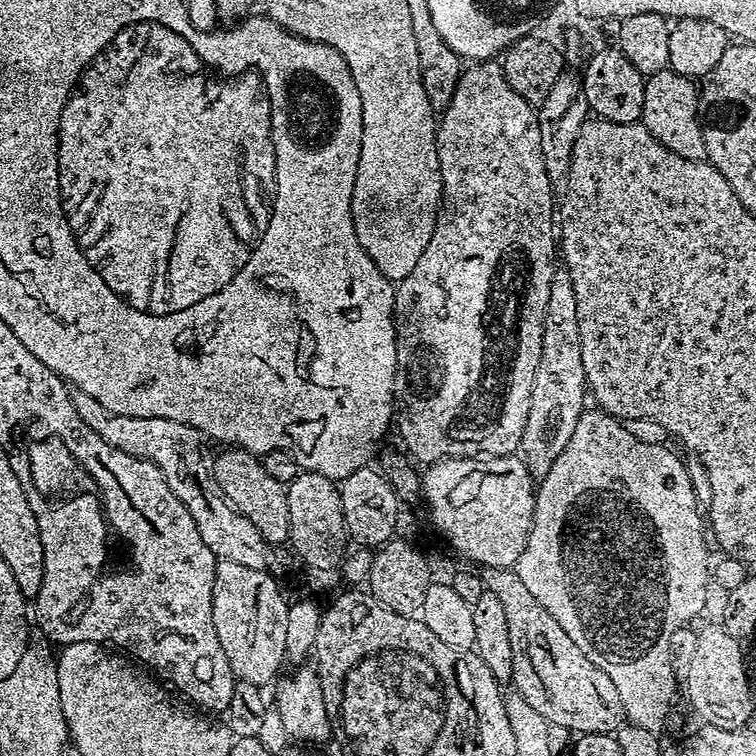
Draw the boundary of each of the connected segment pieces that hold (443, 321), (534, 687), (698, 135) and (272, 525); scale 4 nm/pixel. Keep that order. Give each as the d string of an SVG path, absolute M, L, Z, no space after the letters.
M476 62L476 63L473 63L473 64L472 64L472 65L471 65L471 66L468 66L468 67L465 67L465 68L464 68L464 71L465 71L465 72L466 72L466 73L468 73L468 76L466 76L466 75L464 75L464 73L462 73L462 72L461 72L461 73L460 73L460 80L459 80L459 81L458 81L458 82L457 82L457 86L456 86L456 89L455 89L455 90L454 90L454 96L453 96L453 97L452 97L452 98L450 98L450 102L449 102L449 103L448 103L448 104L447 104L447 106L445 106L445 108L444 108L444 111L443 111L443 113L442 113L442 115L441 115L441 116L440 116L440 117L439 117L439 120L438 120L438 127L437 127L437 129L436 129L436 149L437 149L437 150L438 150L438 162L439 162L439 163L440 163L440 173L441 173L441 174L442 174L442 186L443 186L443 187L444 187L444 196L443 196L443 198L442 198L442 199L440 199L440 213L439 213L439 214L437 214L437 216L436 216L436 225L435 225L435 226L434 226L434 234L430 234L430 242L426 242L426 250L422 250L422 258L418 258L418 262L417 262L417 264L415 264L415 266L414 266L414 270L410 270L410 274L406 274L406 278L405 278L405 279L404 279L404 280L401 280L401 281L399 281L399 284L398 284L398 287L397 287L397 290L396 290L396 381L395 381L395 382L394 382L394 386L393 386L393 387L392 387L392 391L393 391L393 393L394 393L394 412L395 412L395 415L396 415L396 416L397 416L397 417L398 417L398 424L399 424L399 420L400 420L400 436L401 436L401 438L402 438L402 439L404 439L404 444L405 444L405 446L406 446L406 447L408 447L408 450L407 450L407 449L406 449L406 452L407 452L407 455L408 455L408 456L409 456L409 457L412 457L412 458L415 458L415 457L414 457L414 456L417 456L417 458L418 458L418 459L420 459L420 460L421 460L421 462L422 462L422 463L421 463L421 465L424 465L424 466L427 466L427 465L430 465L430 464L434 464L434 463L436 463L436 461L437 461L437 460L447 460L447 459L448 459L448 457L449 457L449 456L475 456L475 457L477 457L477 458L480 458L480 457L483 457L483 456L511 456L511 455L513 455L513 453L515 453L515 452L516 452L516 451L517 451L517 449L519 449L519 446L520 446L520 443L521 443L521 442L522 442L522 434L523 434L523 433L524 433L524 431L525 431L525 430L526 430L526 418L527 418L527 417L528 417L528 415L529 415L529 414L530 414L530 398L531 398L531 397L532 397L532 391L533 391L533 390L534 390L534 374L535 374L535 373L536 373L536 371L537 371L537 370L538 370L538 358L542 358L542 334L543 334L543 333L544 333L544 319L545 319L545 318L546 318L546 306L547 306L547 305L548 305L548 299L549 299L549 298L550 298L550 282L551 282L551 281L552 281L552 275L553 275L553 274L554 274L554 273L556 273L556 269L557 269L557 267L558 267L558 236L557 236L557 233L556 233L556 232L555 232L555 231L554 231L554 204L553 204L553 208L552 208L552 191L554 191L554 185L553 185L553 182L552 182L552 179L551 179L551 178L550 178L550 177L548 177L548 171L547 171L547 170L546 170L546 162L542 162L542 134L538 134L538 118L537 118L537 117L536 117L536 113L537 113L537 109L536 109L536 108L535 108L535 107L533 107L533 105L531 105L531 104L528 104L528 103L527 103L527 102L526 102L526 101L524 101L524 100L523 100L523 98L521 98L521 97L519 97L519 96L518 96L518 94L516 94L516 93L515 93L515 92L514 92L514 90L512 90L512 89L511 89L511 88L510 88L510 84L509 84L509 83L508 83L508 81L507 81L507 80L506 80L506 78L505 78L505 77L504 77L504 74L503 74L503 70L502 70L502 68L501 68L501 65L500 65L500 64L499 64L499 63L496 63L496 62Z
M490 568L483 573L484 587L502 602L502 610L506 613L506 622L510 630L510 650L512 654L512 679L515 691L520 692L522 698L538 710L544 719L553 727L572 730L574 734L586 733L614 734L624 726L627 715L624 708L622 691L598 666L582 653L570 636L566 634L558 620L544 606L530 594L530 590L518 578L518 574L511 568Z
M663 68L644 81L644 114L642 122L666 150L678 154L682 158L702 160L706 157L704 129L698 119L700 97L698 88L689 77L673 72L671 68Z
M235 446L224 451L228 452L222 453L217 460L213 459L210 464L212 475L216 477L216 484L220 488L220 492L237 512L242 513L256 527L258 534L262 534L262 538L267 540L269 545L287 545L290 530L287 487L278 483L276 479L270 478L270 474L266 474L259 455Z

